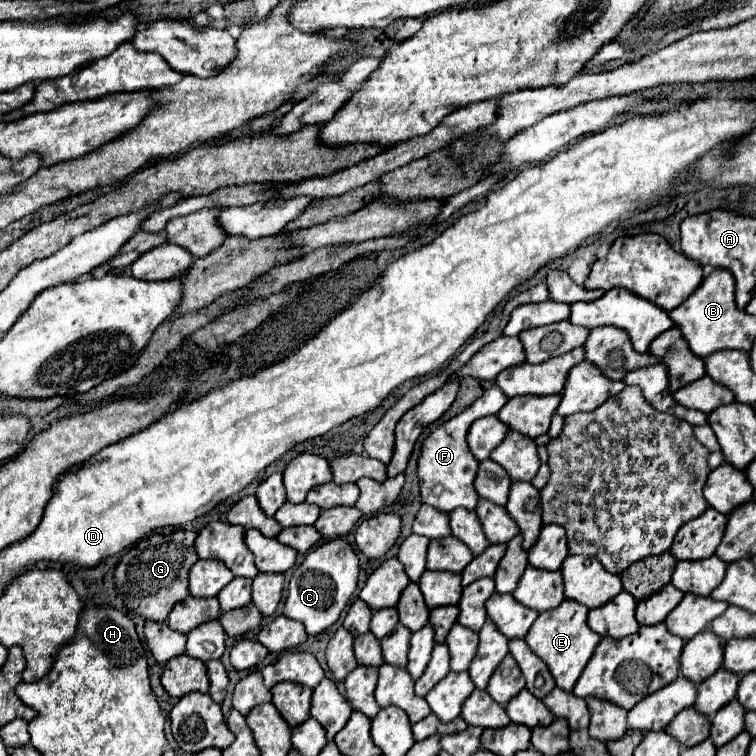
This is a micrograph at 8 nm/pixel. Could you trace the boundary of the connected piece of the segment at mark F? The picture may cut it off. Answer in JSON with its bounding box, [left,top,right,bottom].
[418,386,508,512]

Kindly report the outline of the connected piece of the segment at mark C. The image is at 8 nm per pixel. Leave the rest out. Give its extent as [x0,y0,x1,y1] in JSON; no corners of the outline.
[284,538,358,636]

